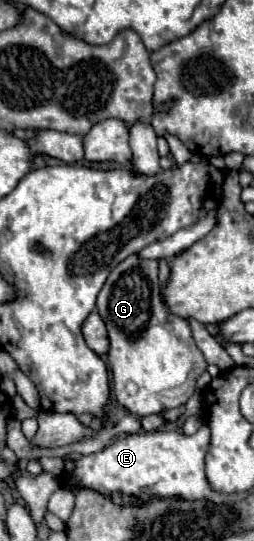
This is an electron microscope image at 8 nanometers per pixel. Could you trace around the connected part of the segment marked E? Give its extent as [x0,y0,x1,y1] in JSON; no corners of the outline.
[77,424,223,502]

